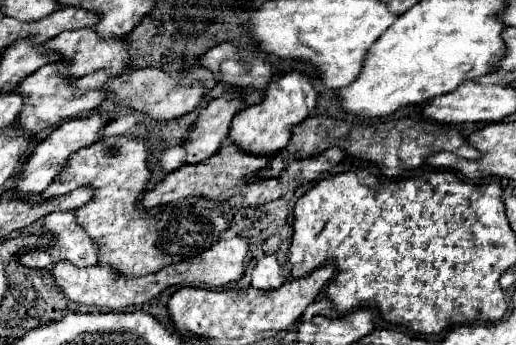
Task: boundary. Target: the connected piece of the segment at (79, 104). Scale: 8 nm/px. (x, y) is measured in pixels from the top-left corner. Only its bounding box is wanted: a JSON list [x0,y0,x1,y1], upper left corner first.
[17,62,107,134]

